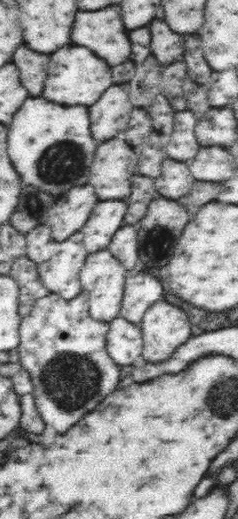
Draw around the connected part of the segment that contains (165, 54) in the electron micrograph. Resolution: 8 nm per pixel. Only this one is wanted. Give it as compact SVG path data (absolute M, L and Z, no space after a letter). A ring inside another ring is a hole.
M154 20L150 24L150 32L152 32L151 54L158 59L158 63L164 66L182 60L185 36L175 34L164 20Z

